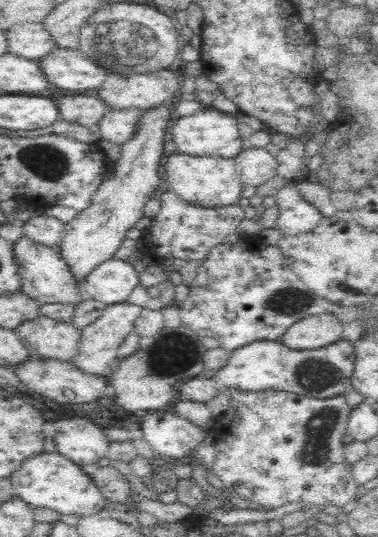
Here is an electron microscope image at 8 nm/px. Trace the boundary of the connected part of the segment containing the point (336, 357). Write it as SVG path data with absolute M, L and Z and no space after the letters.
M279 339L255 341L232 351L225 366L212 377L195 377L179 384L181 400L205 403L217 396L219 391L235 388L247 392L281 390L308 398L327 399L343 395L352 387L350 378L355 364L354 343L341 339L337 342L314 349L293 349Z

